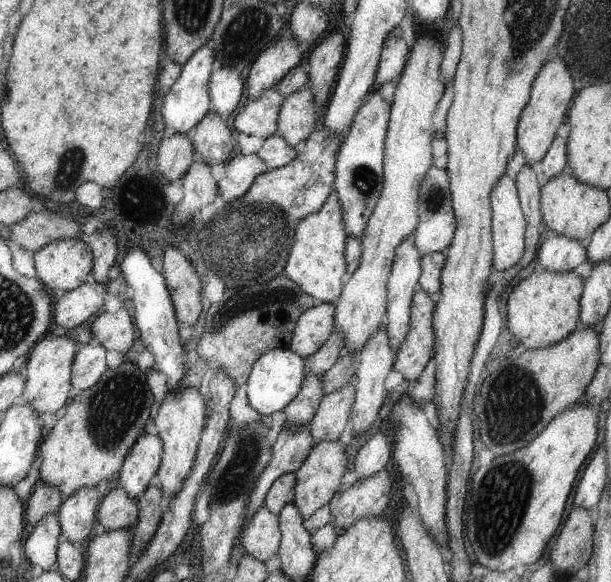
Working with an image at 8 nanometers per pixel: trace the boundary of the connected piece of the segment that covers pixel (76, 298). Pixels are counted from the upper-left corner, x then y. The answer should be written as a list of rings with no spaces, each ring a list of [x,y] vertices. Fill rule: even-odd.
[[[91,280],[73,291],[66,291],[54,306],[56,324],[72,330],[75,326],[86,322],[90,316],[96,314],[104,306],[106,288],[108,285],[102,286]]]

